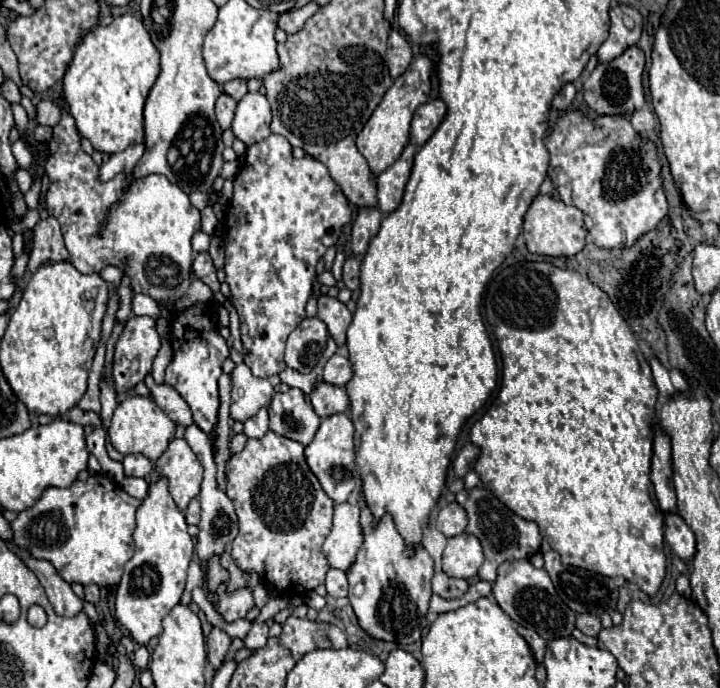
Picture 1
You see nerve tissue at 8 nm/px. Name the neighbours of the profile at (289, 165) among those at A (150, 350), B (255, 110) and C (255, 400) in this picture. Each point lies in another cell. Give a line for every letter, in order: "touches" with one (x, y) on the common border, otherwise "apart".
A: apart
B: touches (259, 141)
C: touches (253, 374)

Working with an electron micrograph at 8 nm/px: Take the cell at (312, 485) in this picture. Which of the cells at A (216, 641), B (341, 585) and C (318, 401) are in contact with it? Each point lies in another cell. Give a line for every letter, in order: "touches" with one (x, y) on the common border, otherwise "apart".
A: apart
B: touches (325, 575)
C: apart

